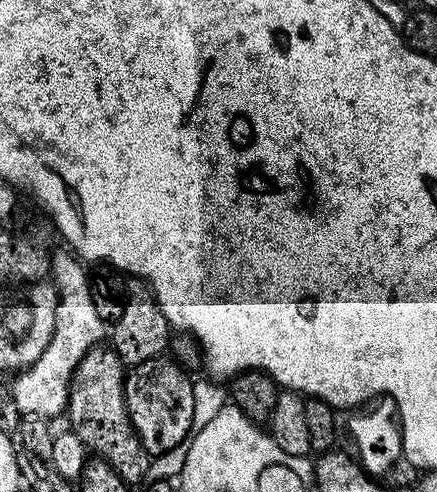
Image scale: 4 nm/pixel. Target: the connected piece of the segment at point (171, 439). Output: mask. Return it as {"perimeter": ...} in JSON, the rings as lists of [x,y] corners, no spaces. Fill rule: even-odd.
{"perimeter":[[[165,354],[132,365],[124,373],[126,410],[146,453],[180,449],[190,439],[193,432],[194,381],[189,380],[189,376],[190,373],[177,360]]]}

